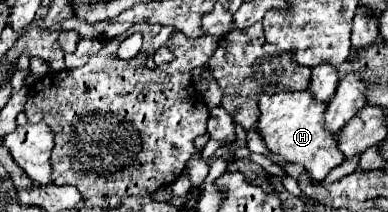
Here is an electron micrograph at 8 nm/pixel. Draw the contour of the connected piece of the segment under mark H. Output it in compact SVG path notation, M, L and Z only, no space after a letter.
M281 91L275 95L261 93L259 97L259 109L261 117L257 121L257 129L263 135L267 147L271 153L285 157L291 163L299 163L307 169L307 173L315 181L323 181L331 169L339 167L345 161L345 155L341 155L337 147L337 135L329 135L325 131L325 105L321 101L313 99L311 91Z

